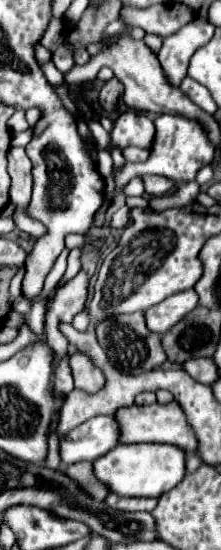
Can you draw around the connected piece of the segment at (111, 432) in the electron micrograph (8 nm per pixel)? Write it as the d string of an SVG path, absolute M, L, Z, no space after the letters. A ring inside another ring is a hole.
M96 416L96 418L90 418L90 420L86 420L84 424L74 428L70 434L66 434L60 440L62 464L74 464L74 462L82 462L82 460L94 462L96 458L104 456L106 452L110 452L118 444L120 444L120 424L116 424L114 416Z

